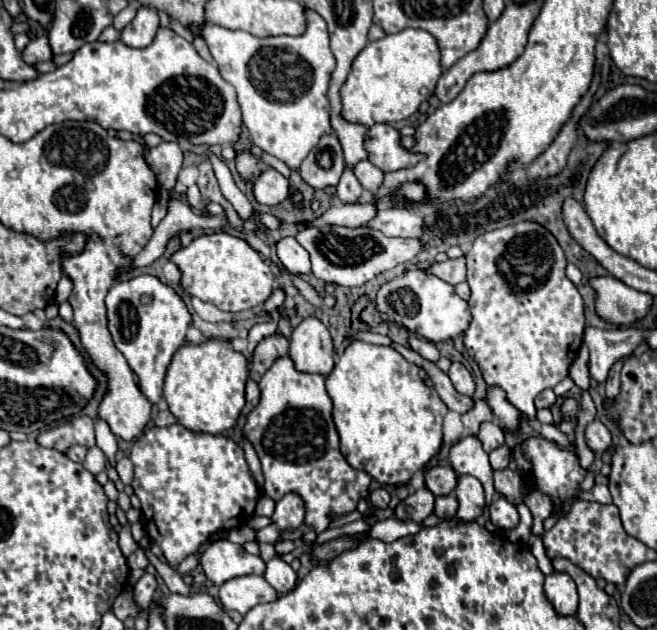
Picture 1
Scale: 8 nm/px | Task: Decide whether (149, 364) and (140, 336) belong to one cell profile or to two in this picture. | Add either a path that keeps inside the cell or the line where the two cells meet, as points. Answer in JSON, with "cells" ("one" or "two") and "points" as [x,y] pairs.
{"cells":"one","points":[[152,349]]}

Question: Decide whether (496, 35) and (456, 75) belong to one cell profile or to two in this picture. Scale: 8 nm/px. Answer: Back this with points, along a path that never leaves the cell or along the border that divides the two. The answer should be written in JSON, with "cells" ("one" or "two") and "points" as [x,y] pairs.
{"cells":"one","points":[[478,54]]}

